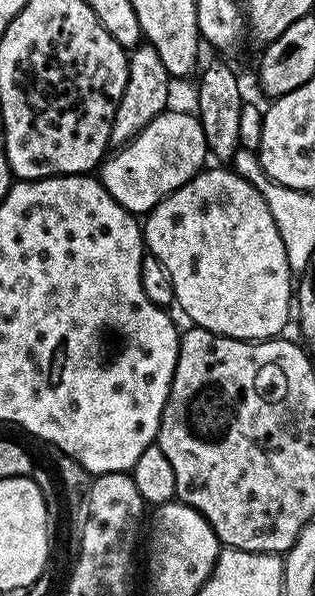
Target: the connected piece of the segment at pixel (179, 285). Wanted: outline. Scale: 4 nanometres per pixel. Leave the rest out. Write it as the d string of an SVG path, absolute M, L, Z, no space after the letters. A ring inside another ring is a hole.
M217 167L197 173L183 187L179 187L171 195L167 195L154 209L150 209L143 221L143 245L146 250L163 263L167 275L171 279L176 308L181 308L190 317L192 324L198 329L206 329L224 337L234 337L240 341L267 341L282 336L285 324L291 321L291 310L295 305L294 270L289 268L287 251L283 247L283 239L279 235L279 227L275 227L275 219L259 191L247 179L243 179L232 168Z

